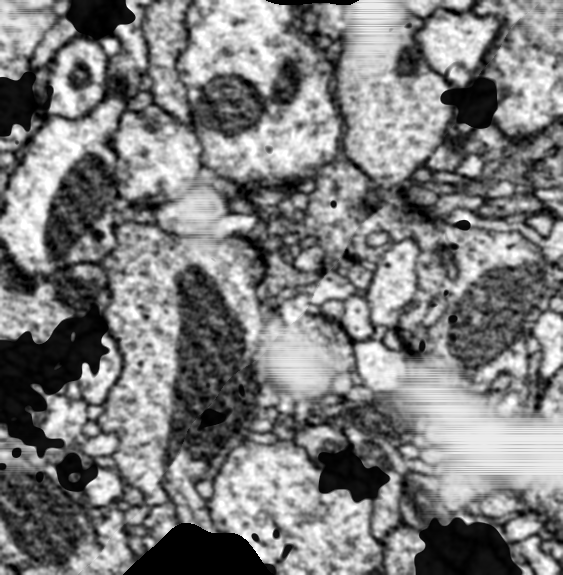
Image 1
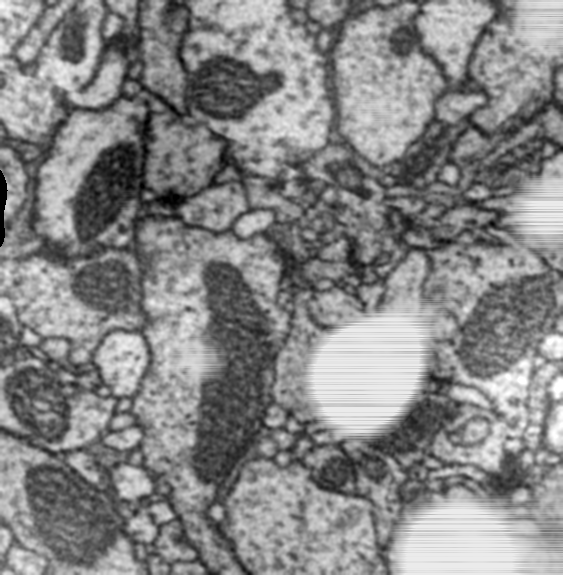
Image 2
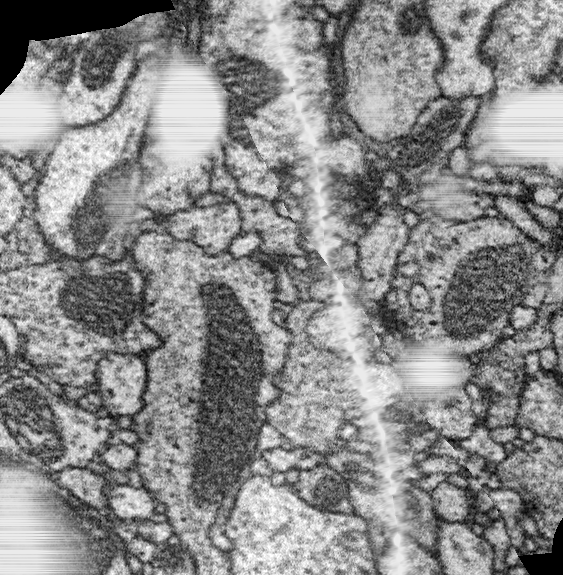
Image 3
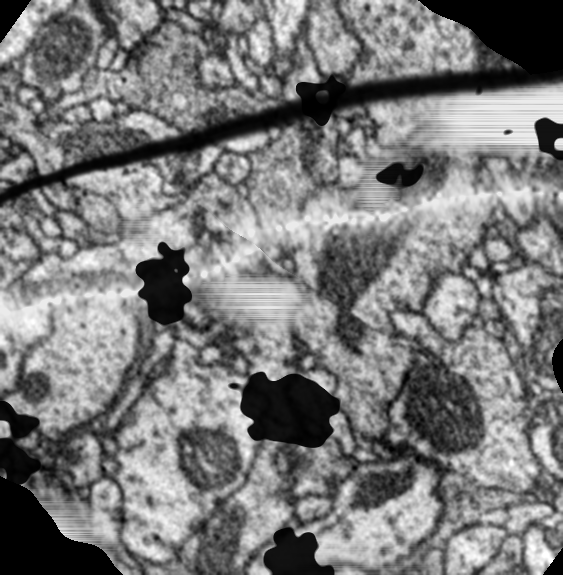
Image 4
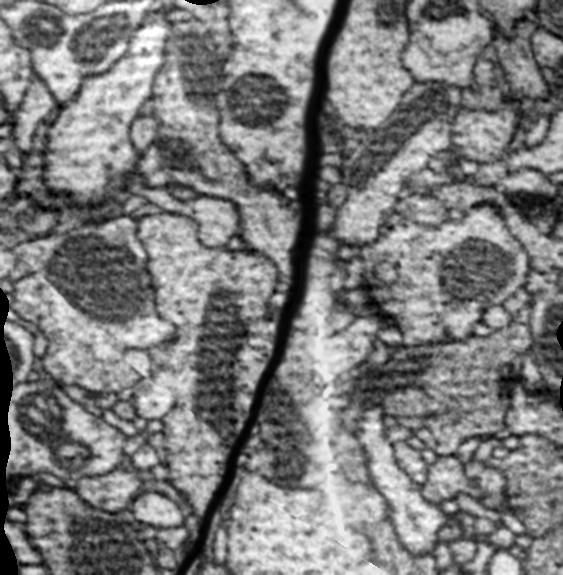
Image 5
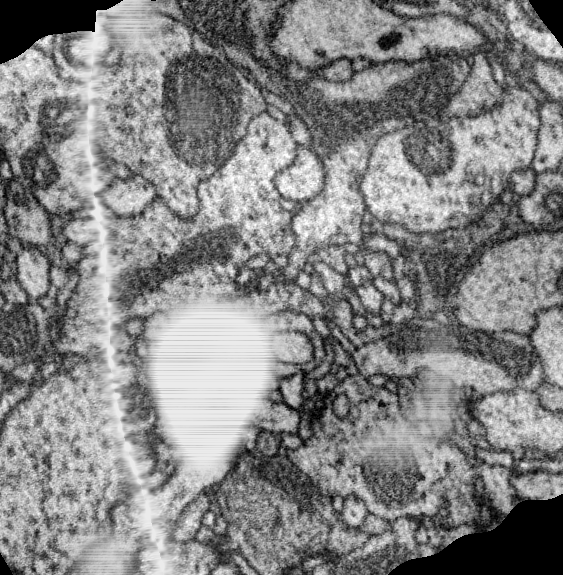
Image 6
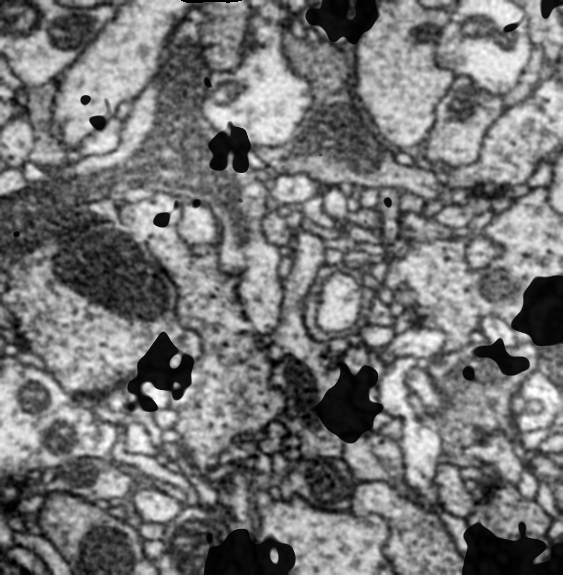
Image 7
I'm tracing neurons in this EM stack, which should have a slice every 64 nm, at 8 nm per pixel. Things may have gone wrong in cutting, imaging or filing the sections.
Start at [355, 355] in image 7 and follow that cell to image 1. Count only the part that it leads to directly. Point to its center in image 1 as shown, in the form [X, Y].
[357, 319]

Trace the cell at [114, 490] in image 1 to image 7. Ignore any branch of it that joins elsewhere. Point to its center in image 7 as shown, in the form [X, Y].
[154, 507]

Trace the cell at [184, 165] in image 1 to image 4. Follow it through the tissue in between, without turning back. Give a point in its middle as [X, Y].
[319, 463]

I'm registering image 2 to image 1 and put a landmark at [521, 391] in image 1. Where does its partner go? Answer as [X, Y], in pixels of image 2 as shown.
[527, 408]

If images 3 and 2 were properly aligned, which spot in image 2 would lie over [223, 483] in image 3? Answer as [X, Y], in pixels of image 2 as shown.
[228, 465]

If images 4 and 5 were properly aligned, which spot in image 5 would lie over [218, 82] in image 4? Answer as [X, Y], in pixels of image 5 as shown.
[423, 409]

